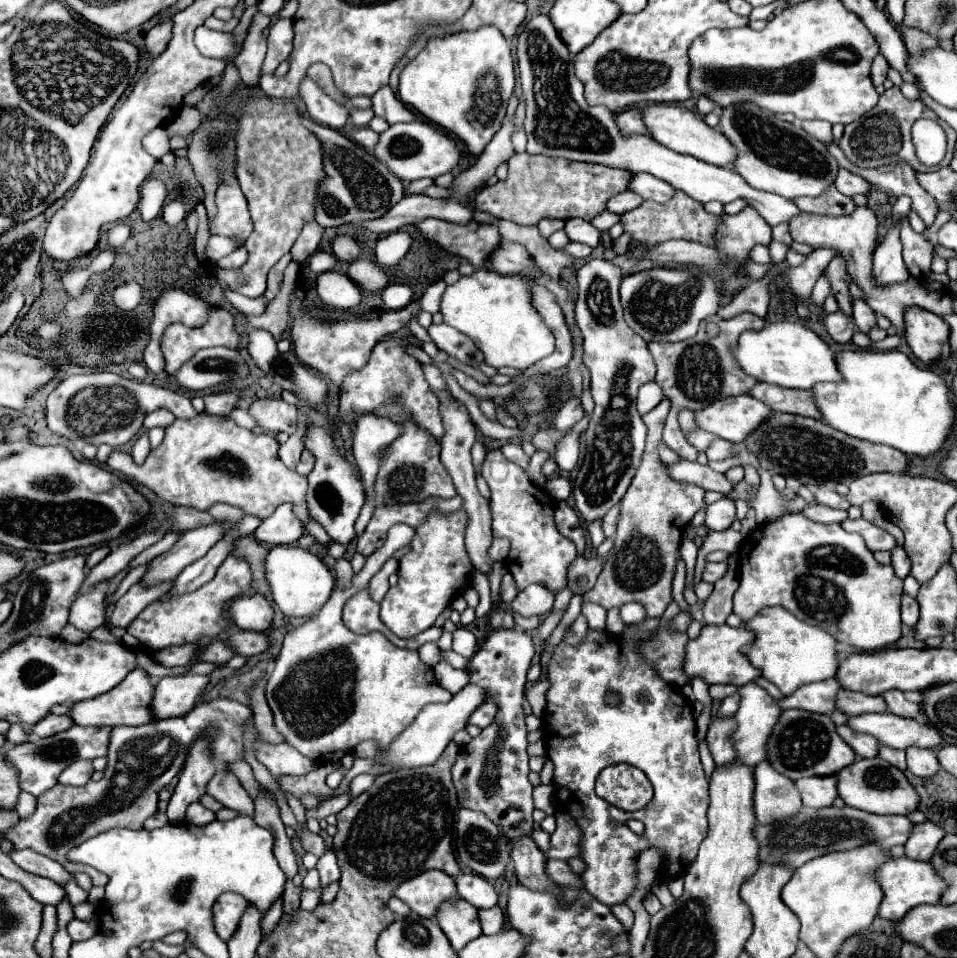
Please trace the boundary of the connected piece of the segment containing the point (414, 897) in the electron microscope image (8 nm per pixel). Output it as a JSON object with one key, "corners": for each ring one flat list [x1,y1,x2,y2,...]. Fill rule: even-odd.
{"corners":[[427,870,399,884,395,896,401,898,419,916,433,918,443,900,455,900,459,894,451,876,439,870]]}

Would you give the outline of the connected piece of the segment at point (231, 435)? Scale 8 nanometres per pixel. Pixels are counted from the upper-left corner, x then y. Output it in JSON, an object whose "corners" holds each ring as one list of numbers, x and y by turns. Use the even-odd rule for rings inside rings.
{"corners":[[201,412,199,416,191,420,175,420,171,426,165,428,163,442,149,452,147,460,143,464,135,464,131,452,117,452,113,450,107,466,115,472,125,474,129,480,135,480,147,488,151,488,157,496,163,500,177,504,177,506,191,506,197,510,207,510,217,502,231,504,243,508,247,514,255,514,257,518,265,520,271,516,277,508,277,502,291,502,295,504,295,514,303,520,303,524,309,520,309,510,305,502,307,492,307,478,299,476,297,472,291,472,285,468,285,464,277,456,279,442,271,434,257,434,253,430,239,428,231,418,219,418,211,416,207,412]]}

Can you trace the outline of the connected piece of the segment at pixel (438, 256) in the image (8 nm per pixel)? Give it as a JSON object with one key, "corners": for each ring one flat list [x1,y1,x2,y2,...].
{"corners":[[407,226,403,230,413,236,413,246,395,268,389,268,389,276,391,282,407,284,413,290,413,298,419,300,429,284,439,280,445,272,459,268,465,260,437,248,437,244,429,242,415,226]]}

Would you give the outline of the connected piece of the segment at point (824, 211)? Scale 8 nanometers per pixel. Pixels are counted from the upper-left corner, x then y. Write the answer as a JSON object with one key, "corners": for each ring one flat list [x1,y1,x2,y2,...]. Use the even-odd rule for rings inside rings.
{"corners":[[831,186,825,194,817,198,795,198,795,204,803,212,813,212,821,216,845,216,851,214,857,206,851,198,843,196,835,186]]}

